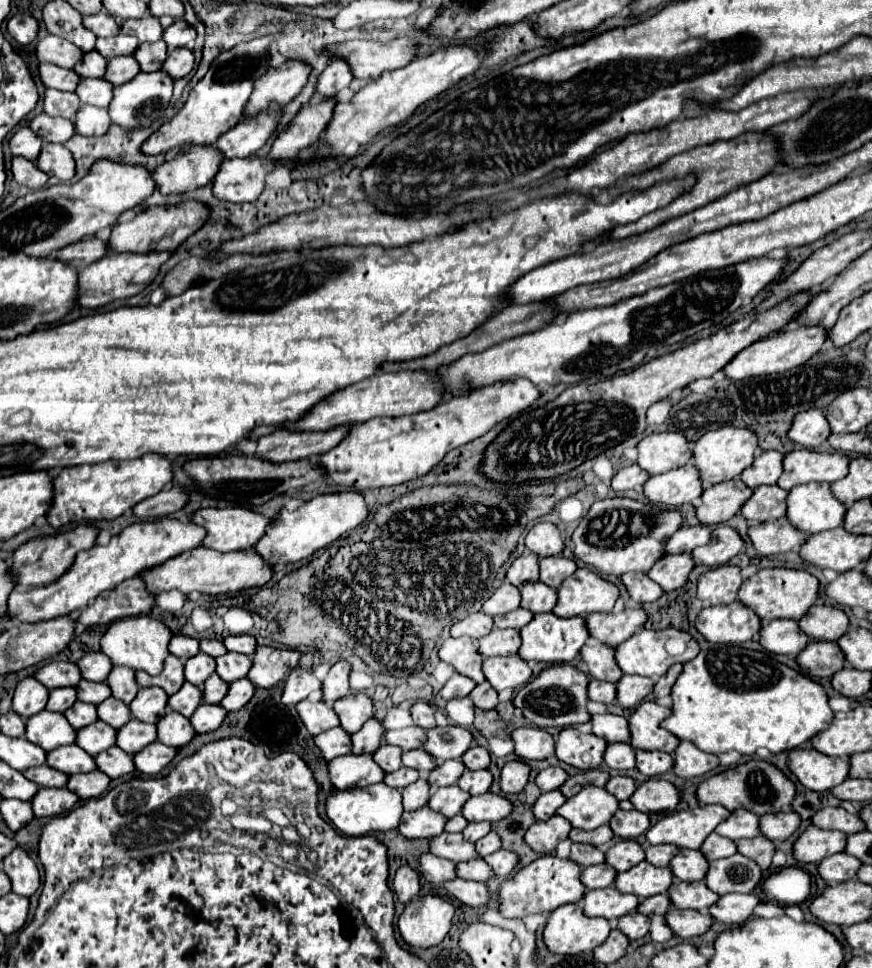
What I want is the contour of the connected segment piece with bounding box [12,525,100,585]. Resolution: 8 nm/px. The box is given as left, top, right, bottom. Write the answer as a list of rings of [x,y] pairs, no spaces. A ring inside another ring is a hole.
[[[76,525],[70,531],[56,533],[56,535],[44,535],[44,537],[34,537],[20,545],[14,551],[14,561],[12,561],[12,573],[18,575],[18,583],[22,585],[46,585],[56,581],[72,563],[78,551],[90,549],[98,537],[100,529],[94,525]]]

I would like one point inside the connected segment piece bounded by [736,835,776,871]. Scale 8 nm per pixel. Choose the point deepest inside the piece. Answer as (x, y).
(760, 849)

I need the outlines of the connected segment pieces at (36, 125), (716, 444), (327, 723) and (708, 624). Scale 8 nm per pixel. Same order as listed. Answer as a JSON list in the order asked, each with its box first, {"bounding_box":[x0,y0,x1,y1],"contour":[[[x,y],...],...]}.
[{"bounding_box":[30,113,74,143],"contour":[[[46,113],[32,119],[30,127],[46,141],[46,143],[66,143],[74,137],[74,123],[64,117],[50,117]]]},{"bounding_box":[694,427,758,483],"contour":[[[720,427],[716,431],[708,431],[696,441],[694,447],[694,463],[700,469],[700,477],[704,483],[722,483],[734,477],[740,477],[746,467],[754,463],[758,451],[758,435],[752,429],[738,429],[738,427]]]},{"bounding_box":[296,699,340,735],"contour":[[[308,699],[300,701],[296,705],[298,709],[298,715],[304,723],[304,727],[312,733],[312,735],[318,735],[326,729],[332,729],[332,727],[338,727],[340,725],[340,719],[336,715],[334,709],[330,709],[324,701],[318,701],[318,703],[312,703]]]},{"bounding_box":[696,603,762,643],"contour":[[[734,603],[702,609],[696,619],[696,629],[710,643],[744,643],[760,633],[762,621],[756,613],[750,613],[748,621],[744,625],[736,627],[730,623],[732,609],[734,609]]]}]

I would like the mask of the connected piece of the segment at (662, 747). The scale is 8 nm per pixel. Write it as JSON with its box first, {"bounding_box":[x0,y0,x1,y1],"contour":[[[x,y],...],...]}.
{"bounding_box":[630,701,680,753],"contour":[[[644,701],[636,707],[636,711],[630,715],[630,735],[632,735],[632,747],[644,749],[644,751],[666,751],[674,753],[680,739],[668,733],[660,727],[660,723],[670,717],[672,709],[662,707],[656,701]]]}

